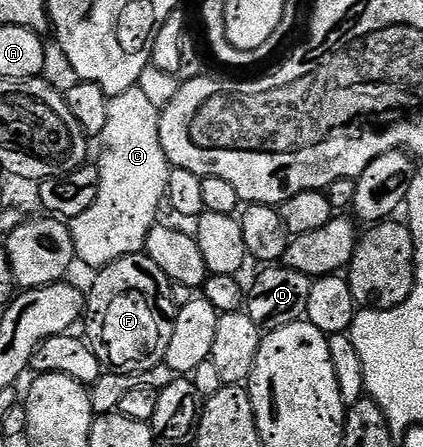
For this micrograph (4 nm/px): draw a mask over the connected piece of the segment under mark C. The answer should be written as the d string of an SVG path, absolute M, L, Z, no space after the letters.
M129 87L110 100L108 125L104 125L100 136L102 156L96 160L100 173L96 201L68 223L75 256L93 269L107 267L120 257L139 254L146 246L148 233L159 222L158 210L164 207L172 170L160 145L159 114L159 107L152 105L138 87Z

